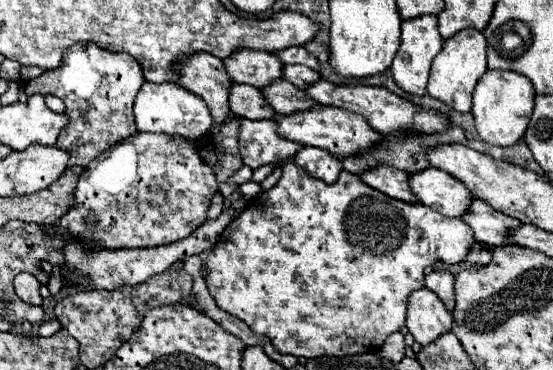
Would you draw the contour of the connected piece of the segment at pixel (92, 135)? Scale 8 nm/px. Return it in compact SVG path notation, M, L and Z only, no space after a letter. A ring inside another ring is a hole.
M80 42L64 52L62 64L56 70L42 72L38 78L28 80L24 92L26 96L52 94L66 104L64 114L68 116L68 124L62 128L56 146L70 154L68 166L86 168L102 152L136 134L132 104L142 84L142 68L132 56L106 52L92 42Z

